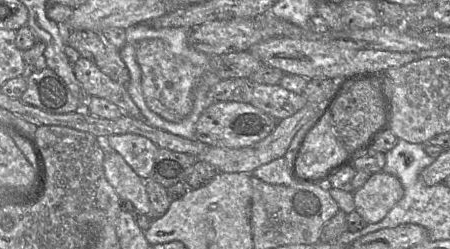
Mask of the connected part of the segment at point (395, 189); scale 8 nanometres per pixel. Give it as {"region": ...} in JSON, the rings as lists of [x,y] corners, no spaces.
{"region":[[[380,171],[371,174],[353,196],[355,211],[367,225],[381,221],[404,196],[404,188],[396,176]]]}

